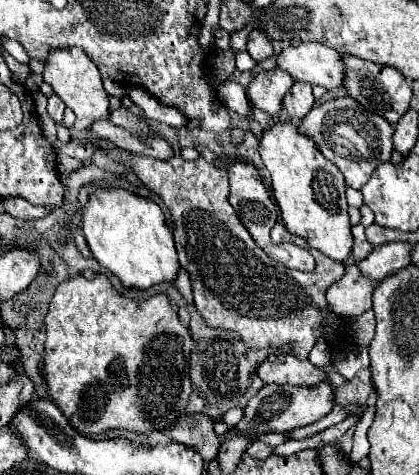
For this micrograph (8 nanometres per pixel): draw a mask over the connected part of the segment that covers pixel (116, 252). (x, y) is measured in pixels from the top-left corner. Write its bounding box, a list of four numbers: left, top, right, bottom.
[81,187,179,289]

